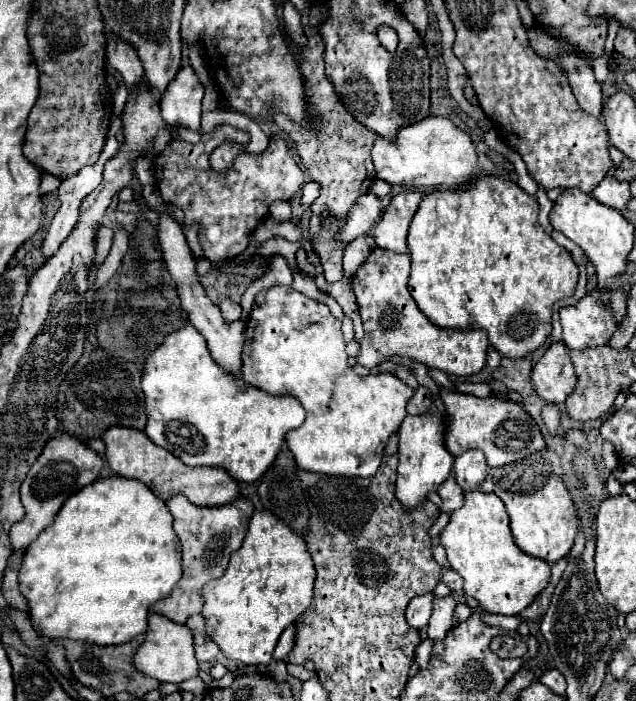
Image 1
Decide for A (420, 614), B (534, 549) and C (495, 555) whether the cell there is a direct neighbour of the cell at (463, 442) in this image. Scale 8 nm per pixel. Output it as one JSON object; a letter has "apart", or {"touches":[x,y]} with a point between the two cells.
{"A":"apart","B":{"touches":[518,459]},"C":"apart"}

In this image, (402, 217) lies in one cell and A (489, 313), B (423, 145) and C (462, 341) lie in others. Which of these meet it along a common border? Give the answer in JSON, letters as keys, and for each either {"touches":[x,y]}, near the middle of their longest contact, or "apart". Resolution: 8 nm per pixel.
{"A":{"touches":[410,224]},"B":{"touches":[414,188]},"C":{"touches":[391,251]}}

